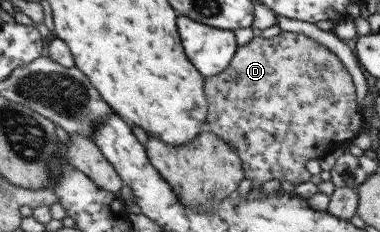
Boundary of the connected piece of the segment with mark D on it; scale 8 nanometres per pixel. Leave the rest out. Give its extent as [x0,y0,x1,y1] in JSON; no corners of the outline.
[202,31,364,189]

